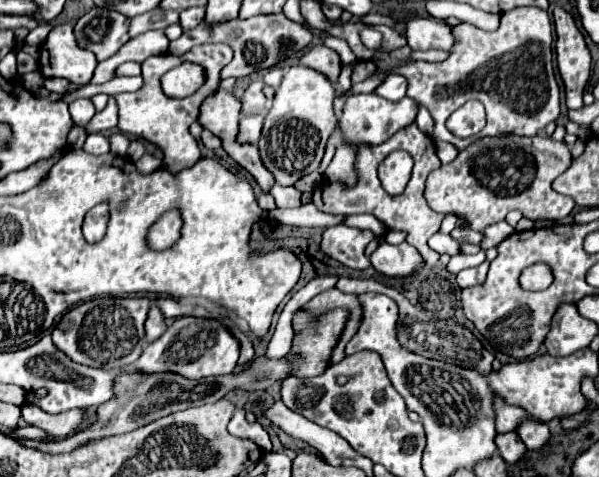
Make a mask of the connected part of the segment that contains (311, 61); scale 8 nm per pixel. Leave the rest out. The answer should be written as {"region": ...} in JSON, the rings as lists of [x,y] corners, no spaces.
{"region":[[[324,45],[312,47],[300,61],[302,61],[302,65],[312,67],[312,69],[320,71],[322,75],[326,75],[330,79],[330,83],[336,83],[338,81],[342,63],[340,63],[340,55],[336,51],[324,47]]]}

